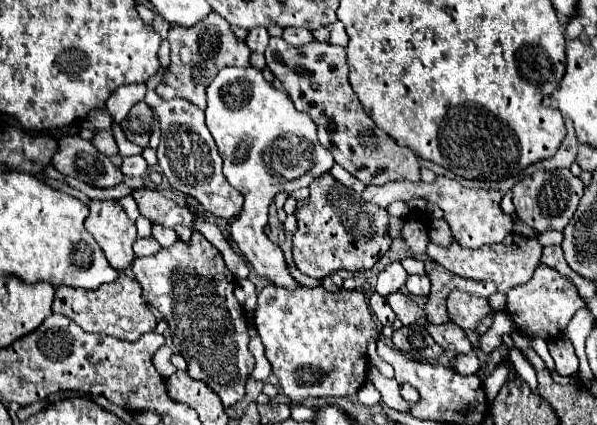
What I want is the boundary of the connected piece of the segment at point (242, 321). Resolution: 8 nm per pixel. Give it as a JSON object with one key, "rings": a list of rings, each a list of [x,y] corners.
{"rings":[[[192,232],[190,242],[178,240],[172,248],[166,248],[166,250],[162,248],[156,256],[136,258],[132,264],[132,270],[136,274],[138,284],[142,286],[142,298],[146,300],[146,304],[156,308],[168,322],[172,342],[178,344],[178,352],[184,356],[184,360],[188,364],[188,374],[192,378],[208,384],[220,396],[220,400],[226,408],[244,398],[244,394],[246,394],[244,384],[248,380],[248,374],[250,374],[250,378],[260,380],[260,382],[264,382],[270,376],[272,368],[264,356],[264,346],[260,342],[260,336],[250,340],[248,328],[246,328],[246,312],[234,296],[236,278],[226,268],[222,254],[200,232]]]}

